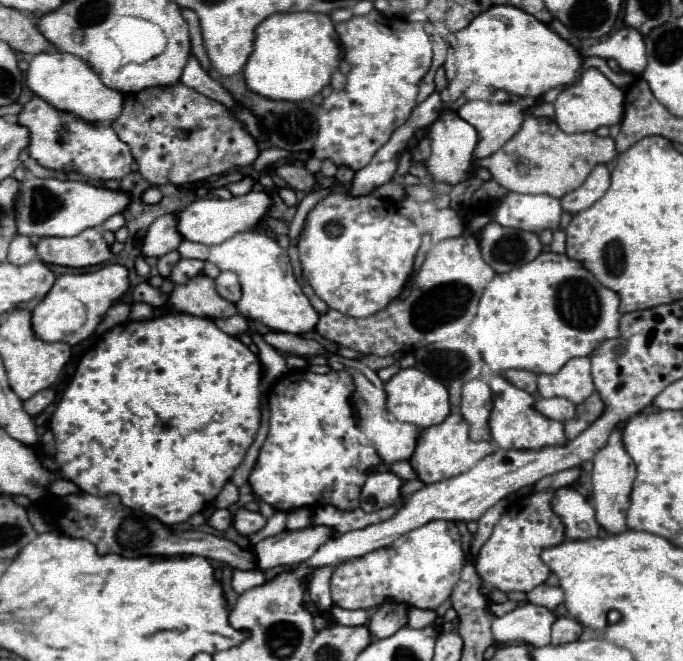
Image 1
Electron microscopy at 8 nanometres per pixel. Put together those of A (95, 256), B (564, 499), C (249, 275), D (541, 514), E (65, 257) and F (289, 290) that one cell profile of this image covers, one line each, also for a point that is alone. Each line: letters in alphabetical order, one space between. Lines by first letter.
A E
B
C F
D

